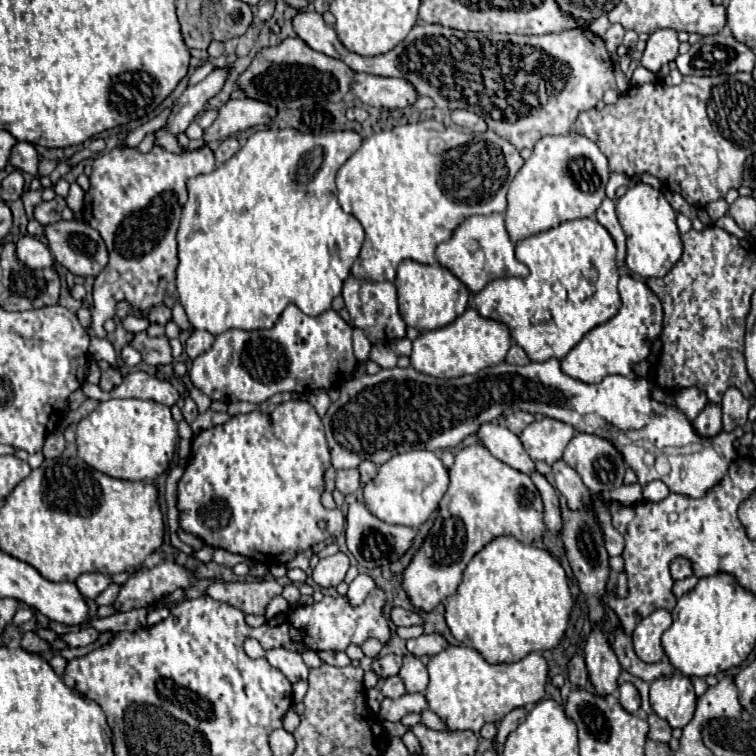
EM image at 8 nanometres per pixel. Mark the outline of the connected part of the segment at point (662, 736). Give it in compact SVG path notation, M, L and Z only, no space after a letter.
M650 714L648 716L648 724L650 724L650 732L648 732L648 738L650 740L656 740L656 742L670 742L672 738L672 728L666 720L662 720L660 716L656 714Z

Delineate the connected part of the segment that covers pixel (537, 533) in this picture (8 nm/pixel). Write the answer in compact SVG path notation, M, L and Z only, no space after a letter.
M472 444L472 446L462 448L456 454L456 462L448 470L448 474L450 474L450 486L448 486L448 492L444 494L444 498L440 500L438 520L432 526L430 534L426 536L424 546L416 552L414 560L402 574L402 586L408 592L412 604L426 612L432 610L446 596L454 594L468 562L488 542L492 542L498 536L508 534L508 536L514 536L516 540L520 540L522 544L532 544L534 540L542 538L542 534L546 530L544 520L542 520L542 500L540 500L540 494L536 492L534 482L528 476L524 476L522 472L516 472L502 460L494 458L484 444Z

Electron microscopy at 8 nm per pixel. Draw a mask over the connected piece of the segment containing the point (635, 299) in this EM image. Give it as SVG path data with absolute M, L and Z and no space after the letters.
M624 272L620 276L618 292L622 298L620 312L610 318L608 322L592 328L570 352L560 360L562 372L582 380L586 384L598 384L606 376L618 374L632 378L634 376L634 366L644 362L650 354L650 348L654 340L660 336L662 330L662 304L656 294L650 292L650 288L642 282Z

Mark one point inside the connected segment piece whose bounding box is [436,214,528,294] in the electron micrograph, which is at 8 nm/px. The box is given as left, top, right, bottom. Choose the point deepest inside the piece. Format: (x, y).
(479, 251)

